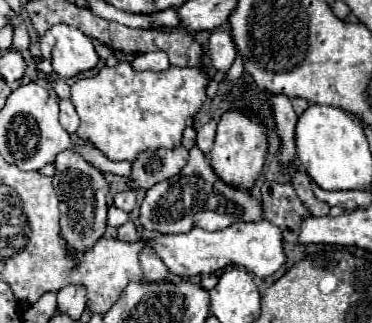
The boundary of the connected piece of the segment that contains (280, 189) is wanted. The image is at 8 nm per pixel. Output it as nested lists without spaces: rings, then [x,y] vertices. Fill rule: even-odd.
[[[265,182],[261,186],[261,204],[263,218],[275,224],[287,242],[297,244],[299,224],[309,216],[309,212],[303,208],[303,204],[299,204],[299,198],[295,196],[291,184]]]

